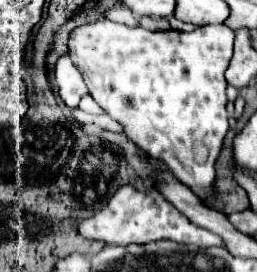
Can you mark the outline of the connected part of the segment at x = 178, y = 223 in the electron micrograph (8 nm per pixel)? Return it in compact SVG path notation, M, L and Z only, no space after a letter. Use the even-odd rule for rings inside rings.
M121 186L115 196L91 218L77 220L75 222L79 228L79 234L91 240L97 240L105 246L119 244L145 244L145 242L155 242L155 240L171 240L177 244L195 244L199 248L209 248L209 246L223 246L223 240L189 222L187 216L183 216L171 202L167 202L157 190L147 190L139 192L133 186Z

